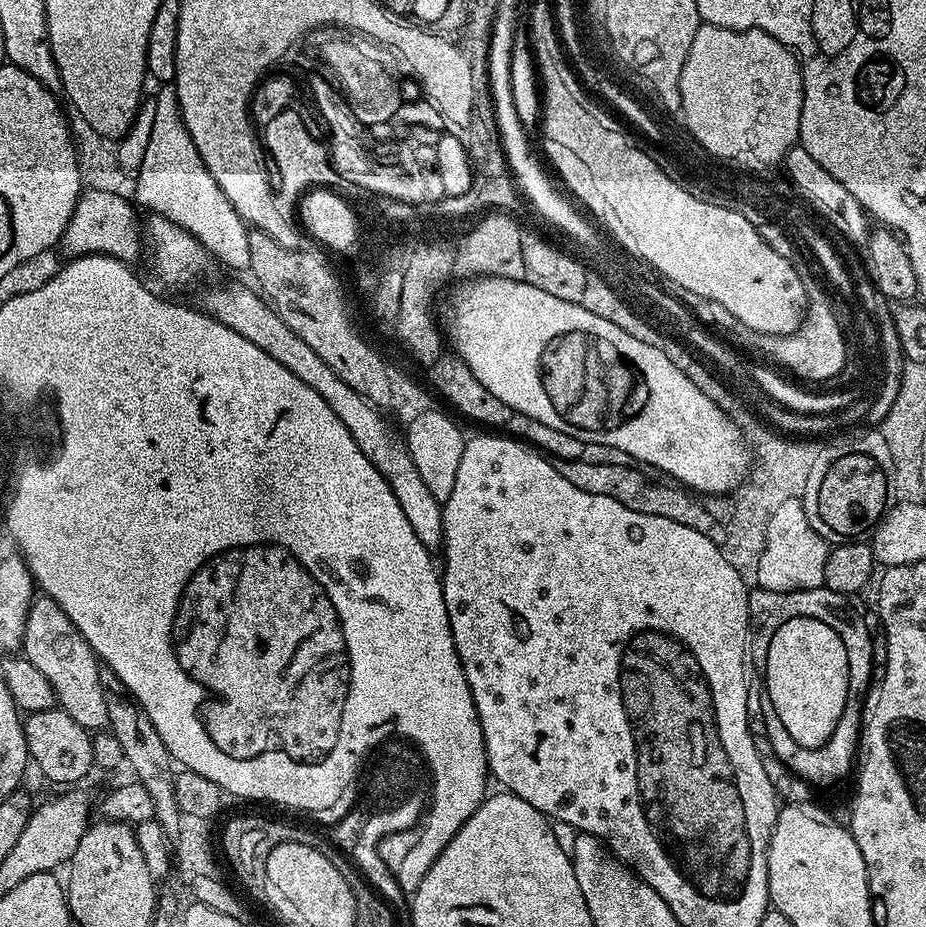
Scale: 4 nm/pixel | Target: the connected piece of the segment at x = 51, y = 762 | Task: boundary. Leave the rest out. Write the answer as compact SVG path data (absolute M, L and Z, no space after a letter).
M59 706L41 712L29 712L23 717L24 737L31 761L52 782L72 786L74 782L86 777L93 771L94 760L91 733L78 726L70 714L66 714Z

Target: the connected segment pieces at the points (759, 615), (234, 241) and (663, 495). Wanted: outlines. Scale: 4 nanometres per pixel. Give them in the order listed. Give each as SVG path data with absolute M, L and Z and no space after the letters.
M825 585L784 592L773 592L762 588L751 589L747 598L748 651L746 654L749 669L753 672L749 677L749 691L756 694L763 689L770 638L778 632L779 627L793 618L818 618L819 621L826 622L842 639L846 649L848 670L846 704L854 704L856 713L862 716L866 706L864 696L868 690L869 675L874 666L874 642L867 622L850 602L851 599L847 595L838 593Z
M175 83L159 85L158 91L160 93L154 96L154 127L150 133L146 158L142 158L140 171L134 176L135 203L141 209L148 208L144 210L170 218L185 228L191 236L198 238L198 242L202 242L202 246L219 263L221 260L228 268L247 269L250 262L249 225L236 213L226 194L222 194L218 182L210 178L210 170L206 170L198 154L198 146L194 146L194 138L190 138L190 130L186 130Z
M556 460L556 469L558 474L562 474L562 478L566 478L566 482L570 482L573 486L578 486L578 490L586 490L586 494L602 494L606 498L614 498L618 502L622 502L622 506L626 506L630 510L638 510L638 514L654 514L662 518L670 518L670 522L679 522L682 526L690 526L690 530L698 530L698 534L702 534L705 538L710 538L710 542L723 545L727 540L727 528L723 519L719 515L716 516L703 504L699 495L693 494L682 486L677 486L672 482L664 482L668 484L655 484L647 471L641 470L639 467L633 466L631 463L626 466L594 466L594 462L586 462L585 460Z

